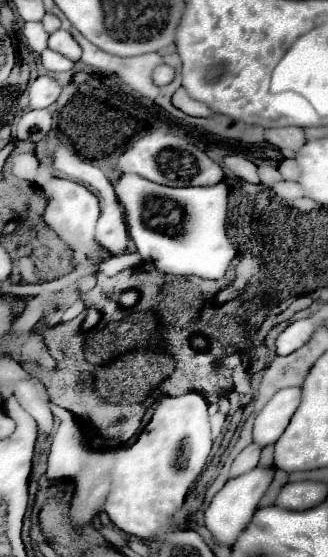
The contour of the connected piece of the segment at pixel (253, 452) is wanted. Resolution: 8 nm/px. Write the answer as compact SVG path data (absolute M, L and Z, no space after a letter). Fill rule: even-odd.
M250 443L246 449L242 449L242 453L234 459L232 463L232 469L230 469L230 477L236 477L240 473L246 473L250 467L254 469L258 465L258 459L260 459L260 451L262 447L256 445L256 443Z

